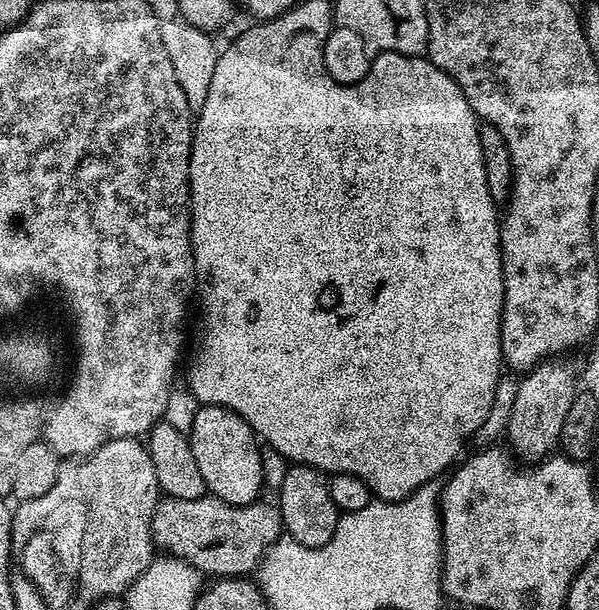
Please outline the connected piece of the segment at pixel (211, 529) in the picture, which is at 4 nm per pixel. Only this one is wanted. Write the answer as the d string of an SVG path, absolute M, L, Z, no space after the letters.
M206 496L199 500L162 497L153 513L153 540L166 555L181 558L202 575L214 579L250 575L260 567L262 556L283 532L281 514L265 500L249 505L229 505Z

